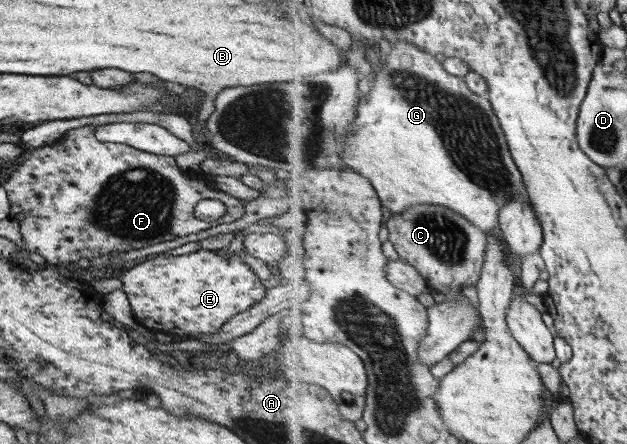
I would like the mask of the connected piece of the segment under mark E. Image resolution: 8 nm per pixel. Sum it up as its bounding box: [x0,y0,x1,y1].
[118,249,279,338]

